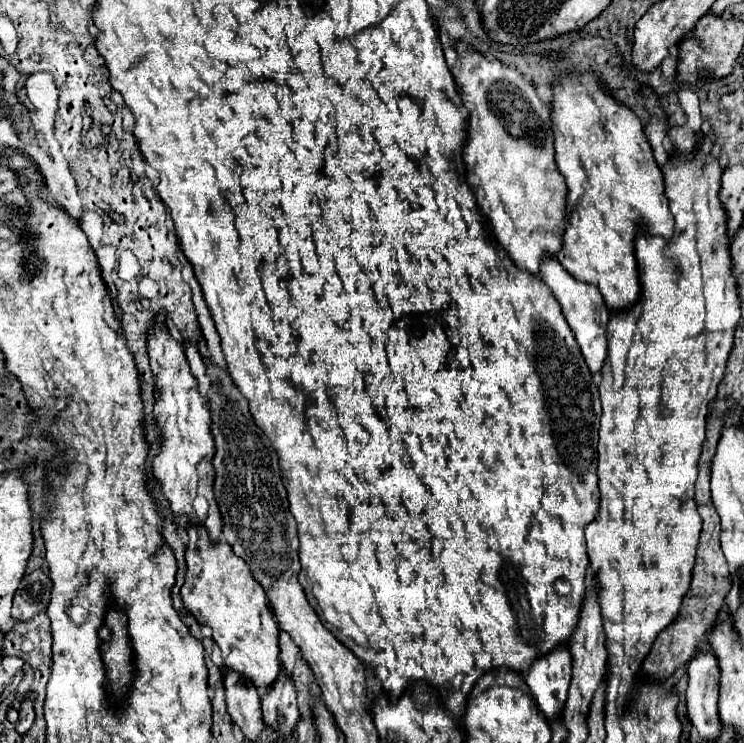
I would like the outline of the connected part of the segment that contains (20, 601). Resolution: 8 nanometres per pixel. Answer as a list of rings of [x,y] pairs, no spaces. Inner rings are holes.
[[[34,571],[30,577],[24,577],[14,595],[12,617],[16,621],[30,621],[44,611],[50,603],[50,589],[52,581],[44,571]]]

